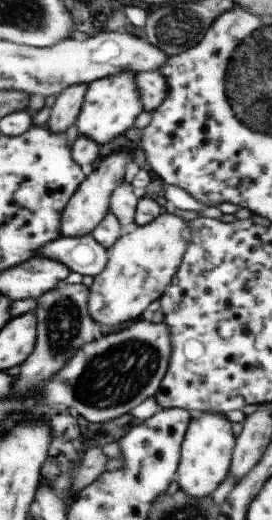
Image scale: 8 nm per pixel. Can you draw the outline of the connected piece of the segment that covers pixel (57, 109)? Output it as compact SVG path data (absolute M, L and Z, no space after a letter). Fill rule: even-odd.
M71 85L51 100L51 115L46 121L51 133L66 133L75 123L76 117L85 103L87 85Z

